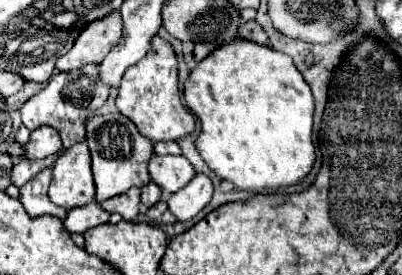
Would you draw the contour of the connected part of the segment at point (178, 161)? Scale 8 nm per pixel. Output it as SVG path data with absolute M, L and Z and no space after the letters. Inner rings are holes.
M158 154L150 158L148 172L152 182L156 182L168 194L182 190L196 174L192 164L184 156L158 156Z

